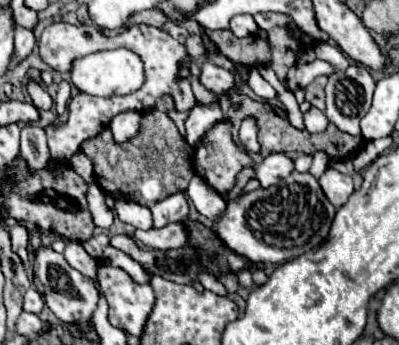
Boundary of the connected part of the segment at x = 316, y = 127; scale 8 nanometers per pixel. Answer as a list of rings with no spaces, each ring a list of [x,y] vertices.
[[[311,106],[307,112],[305,112],[305,128],[311,132],[311,134],[317,134],[317,132],[323,132],[325,128],[329,126],[329,120],[325,118],[325,114]]]

